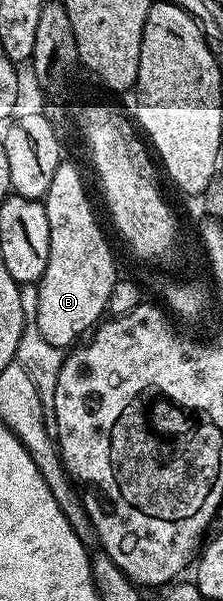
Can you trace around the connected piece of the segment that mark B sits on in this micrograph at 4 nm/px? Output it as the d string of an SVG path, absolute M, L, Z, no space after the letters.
M64 159L56 167L56 175L52 175L52 187L48 187L44 204L48 211L50 250L48 267L44 267L42 280L37 282L38 325L48 343L65 350L75 344L73 341L81 333L89 334L103 320L109 295L120 278L120 272L114 262L114 253L94 218L82 173L70 159Z

